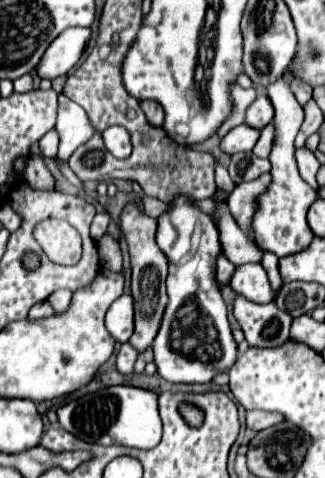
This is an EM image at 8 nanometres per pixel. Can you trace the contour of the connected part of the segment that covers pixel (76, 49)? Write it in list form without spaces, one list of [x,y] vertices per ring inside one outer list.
[[[70,28],[64,30],[44,52],[36,66],[40,78],[54,80],[68,74],[80,60],[86,44],[90,40],[90,28]]]

